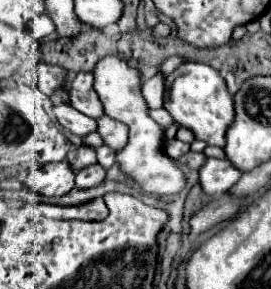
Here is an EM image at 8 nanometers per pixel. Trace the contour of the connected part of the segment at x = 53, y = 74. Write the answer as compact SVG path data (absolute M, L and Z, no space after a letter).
M39 63L39 89L45 95L53 95L57 89L61 89L61 85L65 85L69 79L69 71L57 65L49 65L49 63Z

